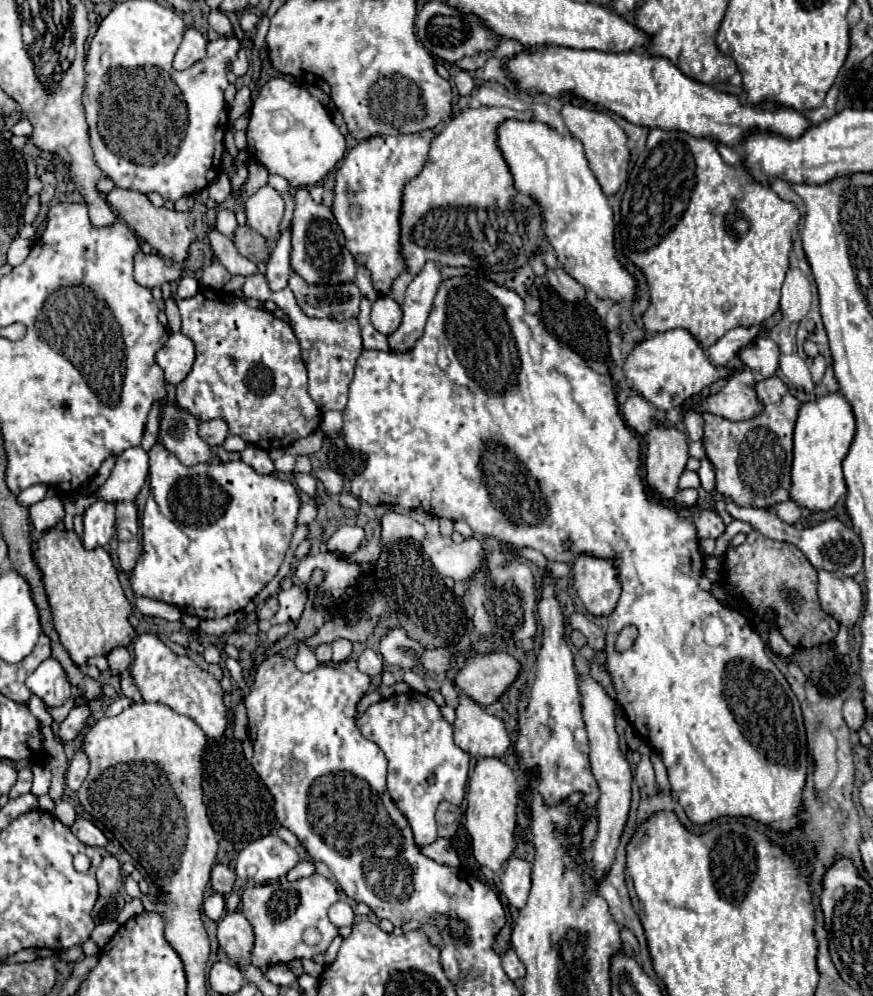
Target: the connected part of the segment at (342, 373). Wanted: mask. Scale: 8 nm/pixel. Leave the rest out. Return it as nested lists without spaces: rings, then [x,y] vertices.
[[[263,272],[247,276],[245,284],[243,284],[243,292],[245,292],[247,298],[257,298],[261,302],[271,300],[271,302],[277,304],[277,308],[283,314],[287,314],[291,328],[293,328],[293,332],[299,340],[299,346],[301,346],[301,358],[303,358],[307,372],[309,372],[309,396],[315,400],[315,404],[319,406],[321,412],[329,412],[329,410],[343,412],[345,404],[347,404],[347,390],[349,390],[349,384],[353,380],[355,362],[363,352],[361,326],[359,326],[357,318],[349,318],[349,320],[343,320],[343,322],[309,318],[301,312],[301,308],[295,302],[295,296],[289,288],[283,288],[279,292],[267,290]]]

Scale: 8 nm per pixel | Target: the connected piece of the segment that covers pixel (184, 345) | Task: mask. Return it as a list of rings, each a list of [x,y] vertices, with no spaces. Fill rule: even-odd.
[[[173,332],[169,334],[169,340],[157,352],[155,358],[161,370],[165,372],[165,380],[177,386],[191,372],[191,366],[195,362],[195,348],[185,334]]]

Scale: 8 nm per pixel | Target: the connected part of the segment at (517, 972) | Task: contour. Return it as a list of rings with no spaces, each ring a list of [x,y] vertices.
[[[509,950],[505,956],[503,956],[503,970],[505,974],[511,978],[511,980],[519,980],[525,976],[525,966],[523,962],[517,958],[515,950]]]

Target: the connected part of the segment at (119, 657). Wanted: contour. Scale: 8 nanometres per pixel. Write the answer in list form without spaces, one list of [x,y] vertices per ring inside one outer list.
[[[113,648],[109,654],[107,654],[107,662],[109,662],[109,668],[115,670],[115,672],[125,672],[131,668],[133,664],[133,654],[129,652],[129,648]]]

